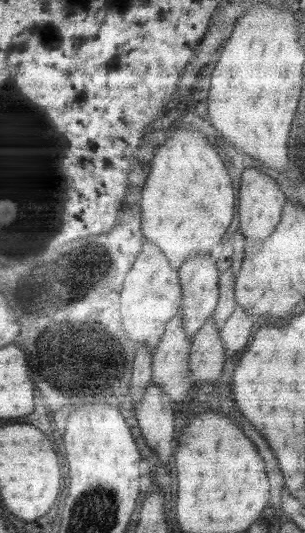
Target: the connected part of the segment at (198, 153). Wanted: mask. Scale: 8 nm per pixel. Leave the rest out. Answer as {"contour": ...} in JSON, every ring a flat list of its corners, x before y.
{"contour":[[172,130,170,137,155,147,140,191,141,234,178,270,190,255,216,252,234,214,234,188,220,154,200,131]]}

